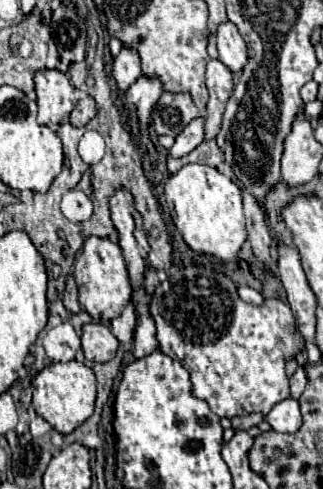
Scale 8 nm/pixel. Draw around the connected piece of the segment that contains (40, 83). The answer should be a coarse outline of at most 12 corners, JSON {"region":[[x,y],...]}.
{"region":[[36,73],[38,123],[68,121],[78,103],[68,75]]}

